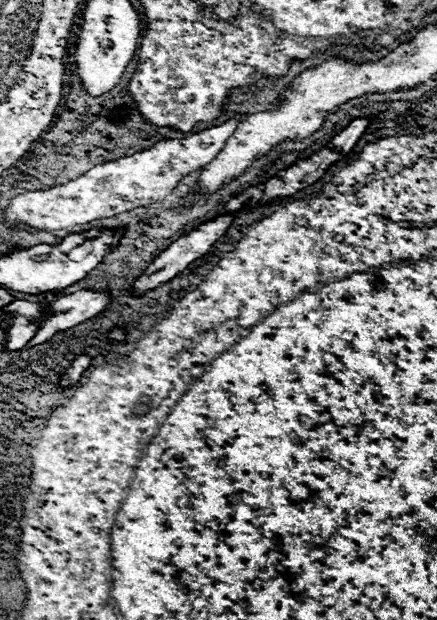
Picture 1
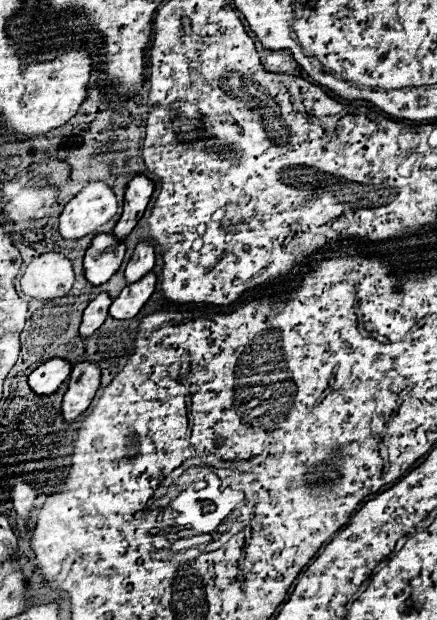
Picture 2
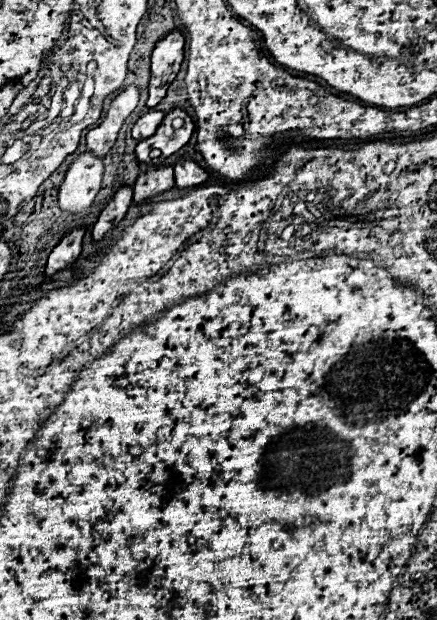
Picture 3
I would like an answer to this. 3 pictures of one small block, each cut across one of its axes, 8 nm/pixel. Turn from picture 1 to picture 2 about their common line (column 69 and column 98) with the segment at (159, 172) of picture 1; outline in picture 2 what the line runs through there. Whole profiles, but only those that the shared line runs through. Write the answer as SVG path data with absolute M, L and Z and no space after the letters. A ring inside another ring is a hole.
M104 182L80 190L62 210L58 232L64 240L78 240L116 214L116 196Z

